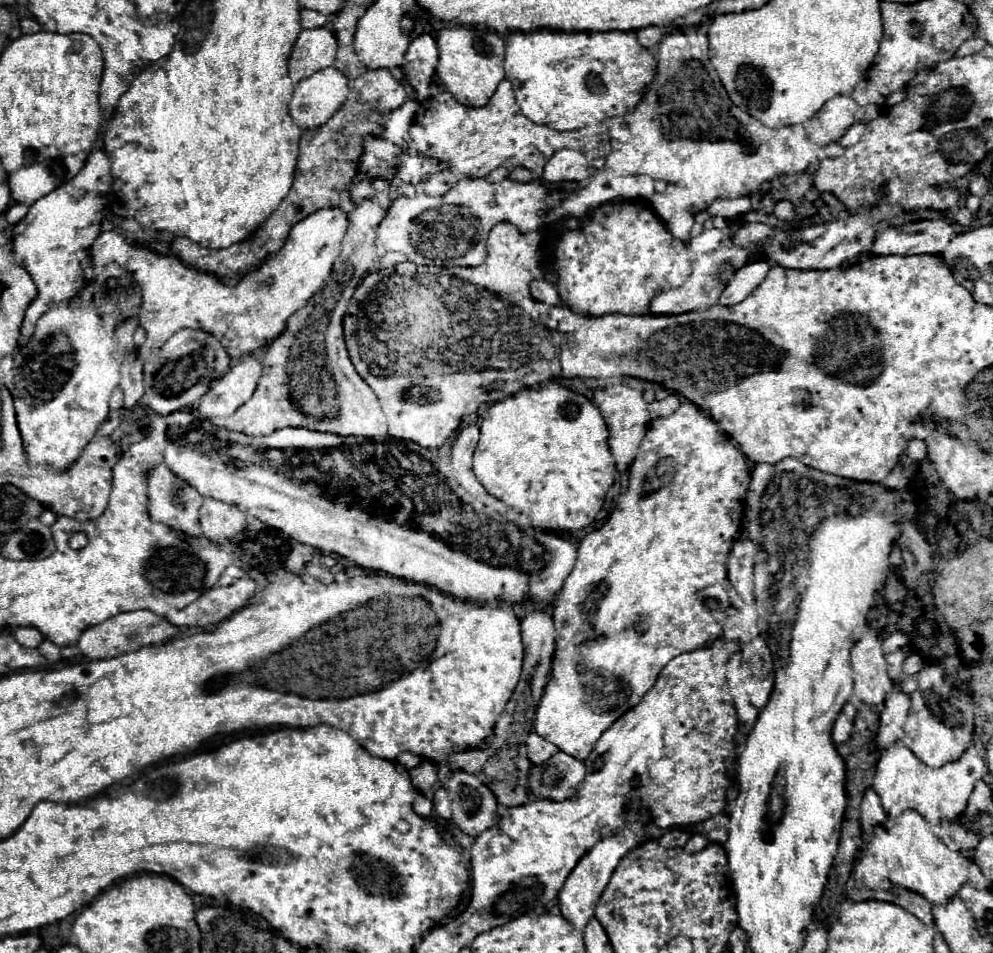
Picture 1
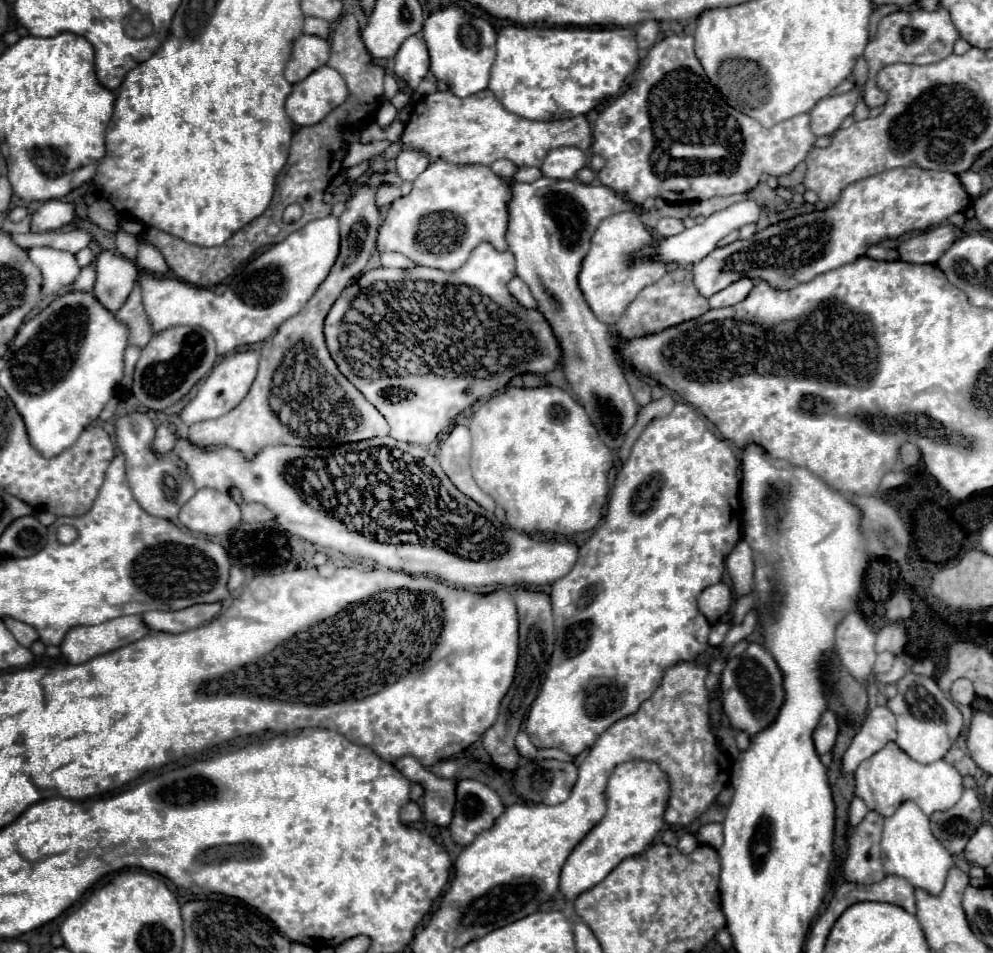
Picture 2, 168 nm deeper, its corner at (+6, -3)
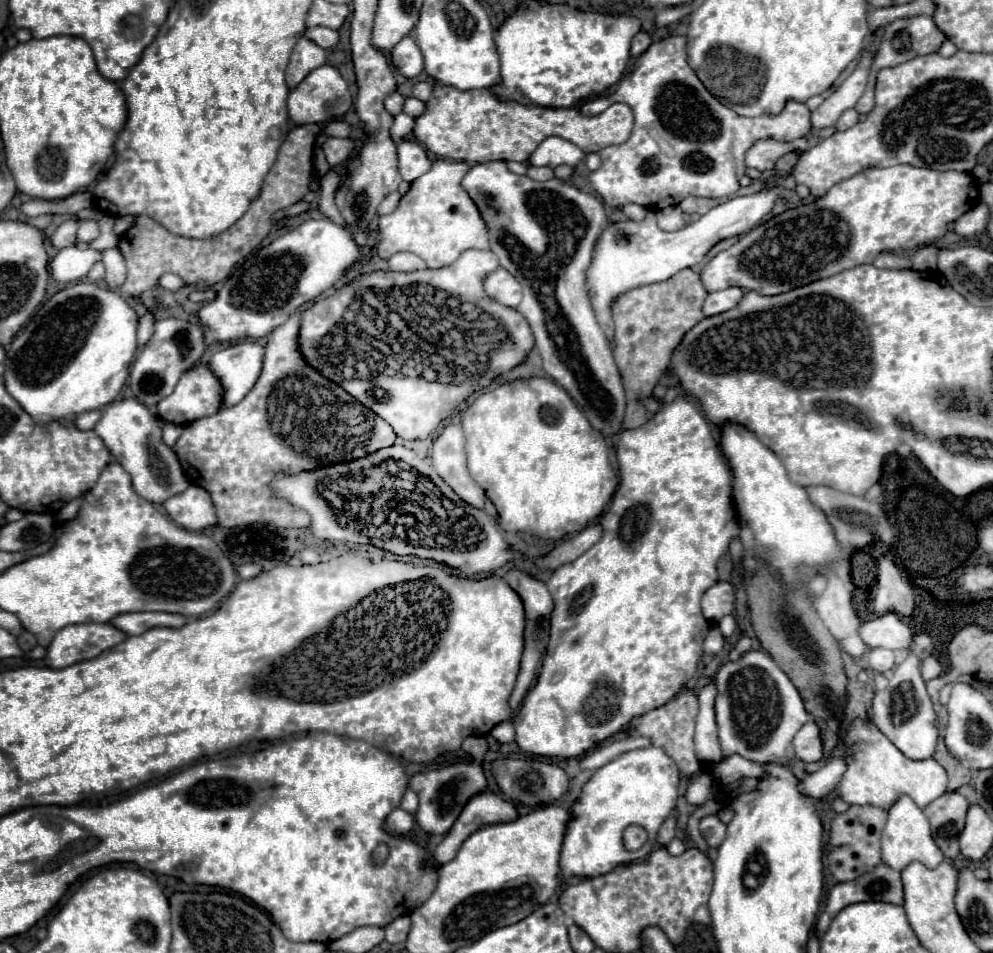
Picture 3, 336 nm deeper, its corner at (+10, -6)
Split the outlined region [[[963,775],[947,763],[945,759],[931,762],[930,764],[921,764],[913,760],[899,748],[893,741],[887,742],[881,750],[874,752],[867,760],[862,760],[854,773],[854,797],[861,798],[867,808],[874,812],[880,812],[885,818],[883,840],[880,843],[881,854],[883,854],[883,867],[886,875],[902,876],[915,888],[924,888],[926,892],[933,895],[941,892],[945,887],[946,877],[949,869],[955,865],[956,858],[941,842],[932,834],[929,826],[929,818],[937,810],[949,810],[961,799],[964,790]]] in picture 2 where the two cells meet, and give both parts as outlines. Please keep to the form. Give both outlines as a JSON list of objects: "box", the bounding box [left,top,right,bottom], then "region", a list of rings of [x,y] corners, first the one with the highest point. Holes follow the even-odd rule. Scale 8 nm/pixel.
[{"box":[854,741,965,817],"region":[[[889,741],[858,765],[854,773],[854,797],[861,798],[867,808],[885,817],[892,816],[907,800],[916,803],[924,814],[931,816],[937,810],[949,810],[957,804],[965,786],[961,780],[964,780],[963,775],[945,759],[921,764],[905,754],[895,742]]]},{"box":[880,800,956,895],"region":[[[907,800],[892,816],[885,818],[880,849],[886,875],[902,876],[913,887],[924,888],[926,892],[936,895],[945,887],[949,869],[955,865],[956,858],[932,834],[929,823],[929,818],[921,808]]]}]

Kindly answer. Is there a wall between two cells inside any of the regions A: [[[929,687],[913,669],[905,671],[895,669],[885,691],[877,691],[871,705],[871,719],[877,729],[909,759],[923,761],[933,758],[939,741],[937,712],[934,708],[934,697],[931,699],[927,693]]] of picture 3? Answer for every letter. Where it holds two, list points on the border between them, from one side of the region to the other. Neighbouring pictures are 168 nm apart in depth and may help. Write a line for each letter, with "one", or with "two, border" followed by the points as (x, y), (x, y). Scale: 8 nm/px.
A: one

